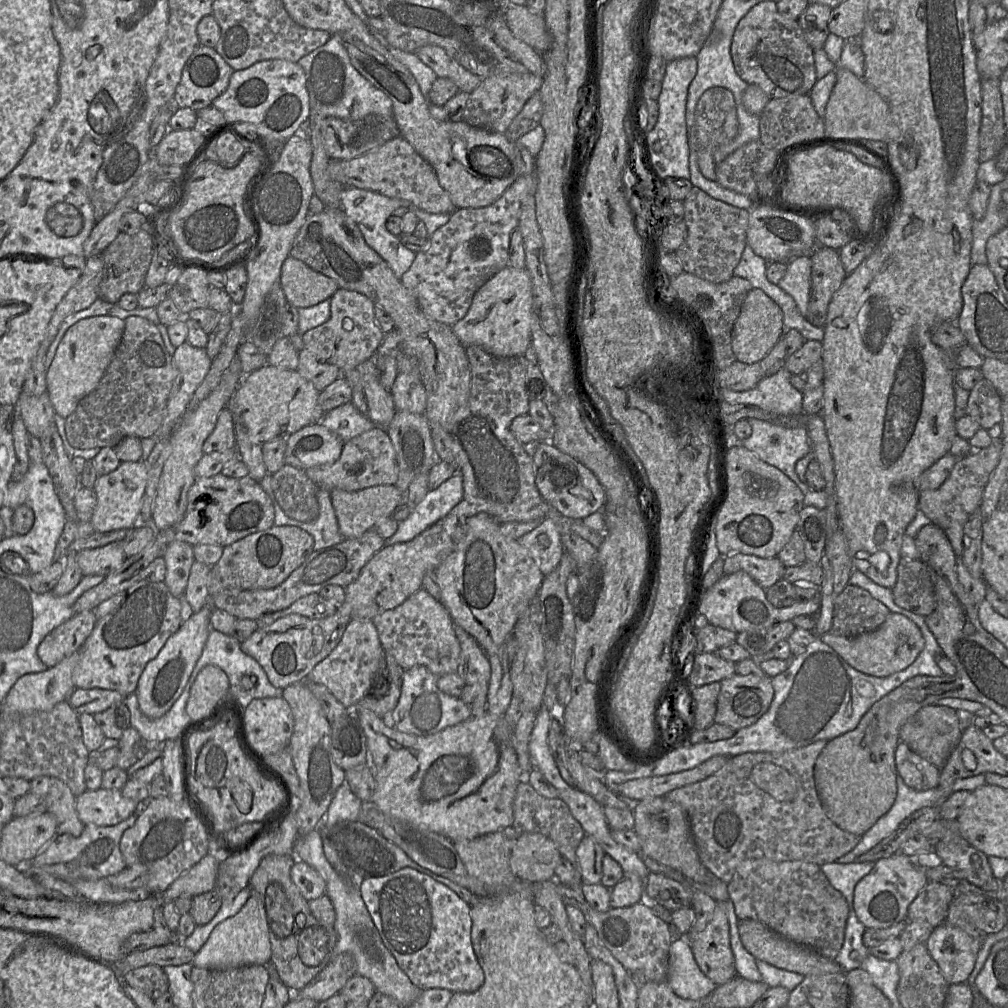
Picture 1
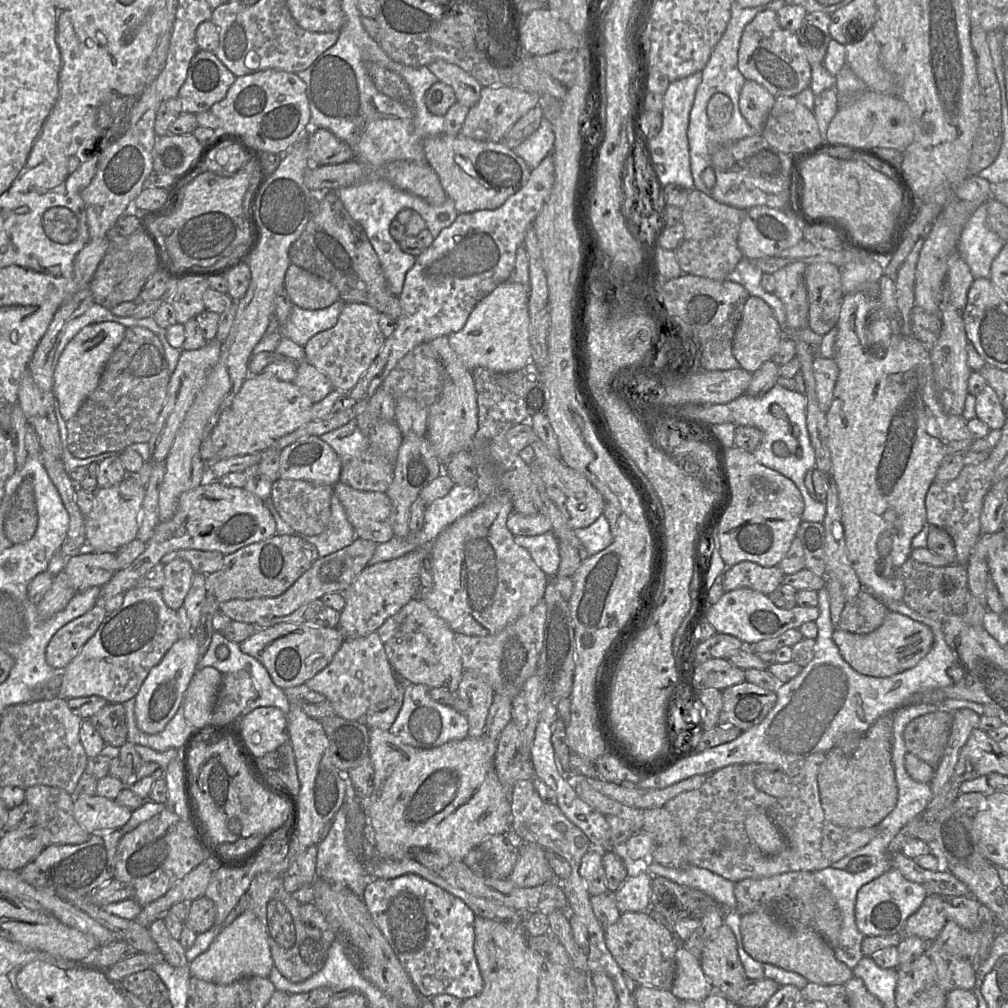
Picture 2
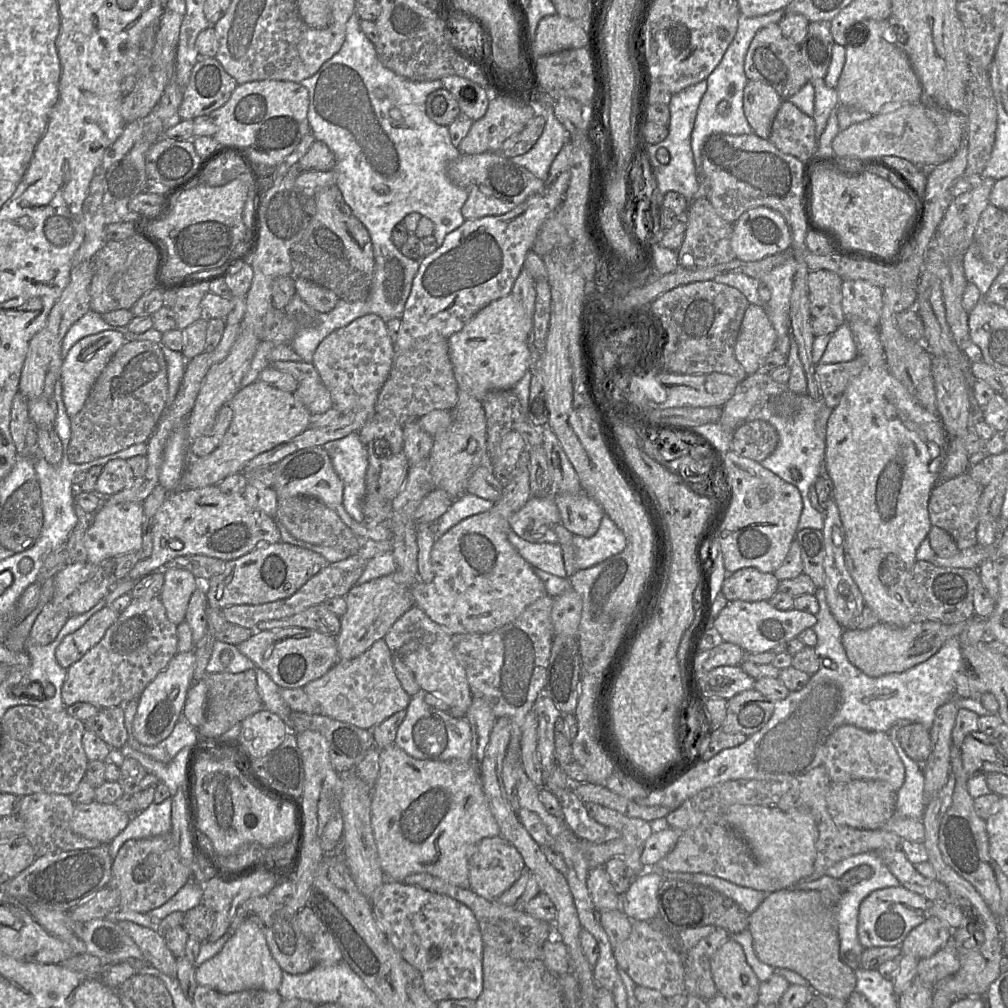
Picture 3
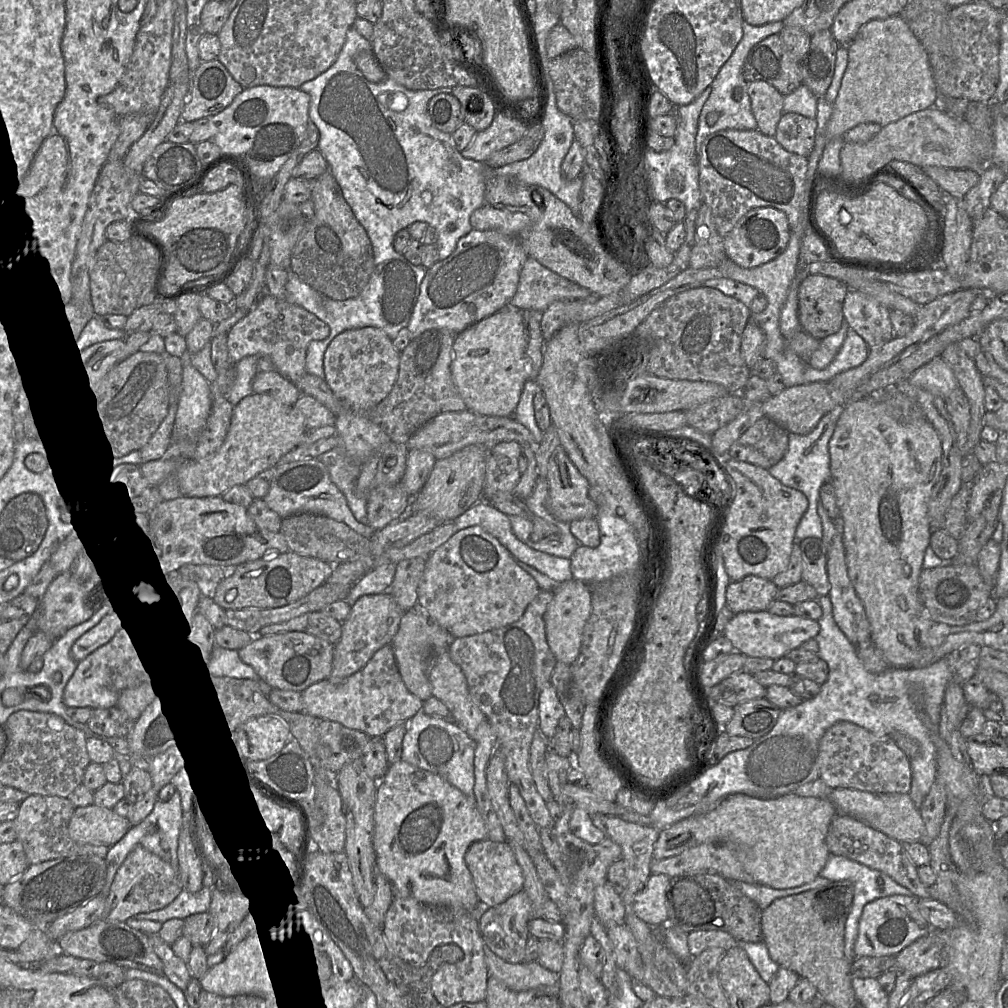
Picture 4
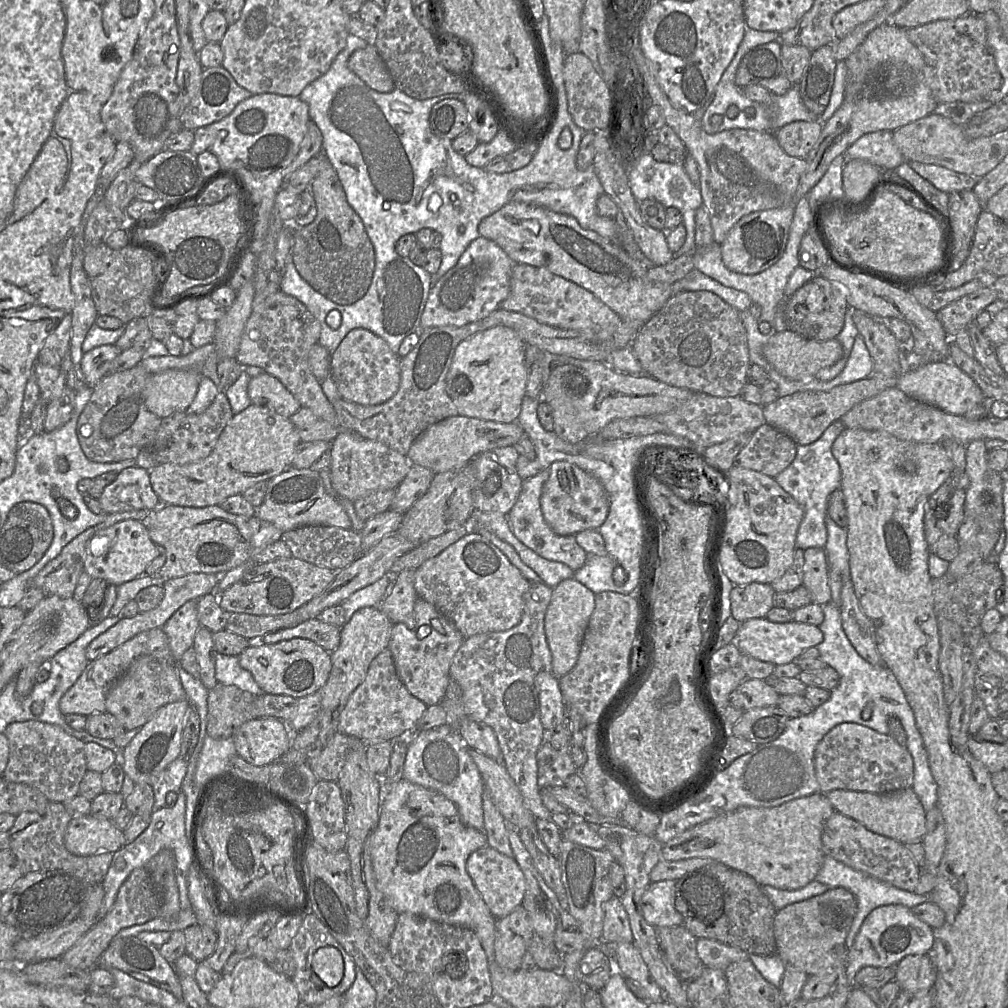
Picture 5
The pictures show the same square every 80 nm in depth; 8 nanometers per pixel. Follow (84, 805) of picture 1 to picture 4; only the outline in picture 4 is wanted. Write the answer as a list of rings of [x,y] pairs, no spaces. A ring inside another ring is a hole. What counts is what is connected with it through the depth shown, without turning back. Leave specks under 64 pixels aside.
[[[94,803],[75,808],[68,823],[69,836],[73,841],[107,847],[117,843],[129,828],[129,819]]]

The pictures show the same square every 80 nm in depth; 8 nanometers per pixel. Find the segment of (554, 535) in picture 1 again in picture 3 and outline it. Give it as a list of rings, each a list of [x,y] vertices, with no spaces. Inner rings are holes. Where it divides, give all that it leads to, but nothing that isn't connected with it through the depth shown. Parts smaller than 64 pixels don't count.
[[[511,527],[508,528],[507,537],[511,545],[533,567],[558,577],[568,577],[559,544],[526,541],[514,533]]]

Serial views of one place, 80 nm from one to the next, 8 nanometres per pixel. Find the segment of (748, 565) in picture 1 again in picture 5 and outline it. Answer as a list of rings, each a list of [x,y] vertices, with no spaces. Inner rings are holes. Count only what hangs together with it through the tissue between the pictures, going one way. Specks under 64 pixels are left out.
[[[769,583],[734,585],[730,592],[732,616],[740,623],[751,618],[766,617],[774,607],[775,593]]]

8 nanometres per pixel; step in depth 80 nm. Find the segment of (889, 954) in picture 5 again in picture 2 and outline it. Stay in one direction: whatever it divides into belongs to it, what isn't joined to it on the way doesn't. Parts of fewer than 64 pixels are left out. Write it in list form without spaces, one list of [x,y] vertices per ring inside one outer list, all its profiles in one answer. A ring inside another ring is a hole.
[[[891,867],[859,889],[855,905],[856,924],[864,937],[903,935],[907,919],[920,908],[927,895],[922,885],[906,879],[898,869]]]

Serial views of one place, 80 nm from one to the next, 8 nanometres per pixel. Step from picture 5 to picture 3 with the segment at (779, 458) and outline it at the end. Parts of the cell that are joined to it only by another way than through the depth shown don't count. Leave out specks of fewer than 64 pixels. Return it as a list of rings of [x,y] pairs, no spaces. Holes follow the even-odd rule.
[[[756,419],[746,421],[734,431],[731,450],[760,463],[775,451],[778,443],[779,435],[775,427]]]

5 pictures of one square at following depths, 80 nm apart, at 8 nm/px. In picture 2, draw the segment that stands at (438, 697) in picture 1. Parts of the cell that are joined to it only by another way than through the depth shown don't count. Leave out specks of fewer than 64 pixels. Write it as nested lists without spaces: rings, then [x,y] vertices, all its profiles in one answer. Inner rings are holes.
[[[404,683],[403,704],[390,731],[411,746],[433,748],[468,737],[469,722],[465,715],[453,707],[433,700],[428,687],[422,684]]]

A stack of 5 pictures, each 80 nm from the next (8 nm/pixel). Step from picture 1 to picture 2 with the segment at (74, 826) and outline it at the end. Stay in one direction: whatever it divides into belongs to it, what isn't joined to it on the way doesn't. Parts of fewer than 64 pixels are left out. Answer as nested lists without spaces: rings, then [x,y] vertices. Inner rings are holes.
[[[35,785],[27,788],[25,801],[35,812],[35,825],[41,830],[45,847],[51,844],[77,845],[86,842],[90,834],[75,820],[74,797],[66,791],[47,785]]]

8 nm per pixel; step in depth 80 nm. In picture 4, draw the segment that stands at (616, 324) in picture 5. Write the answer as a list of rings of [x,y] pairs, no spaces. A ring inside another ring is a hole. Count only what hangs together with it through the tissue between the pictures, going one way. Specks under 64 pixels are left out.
[[[528,257],[520,273],[517,291],[507,307],[544,312],[556,301],[576,301],[592,293]]]

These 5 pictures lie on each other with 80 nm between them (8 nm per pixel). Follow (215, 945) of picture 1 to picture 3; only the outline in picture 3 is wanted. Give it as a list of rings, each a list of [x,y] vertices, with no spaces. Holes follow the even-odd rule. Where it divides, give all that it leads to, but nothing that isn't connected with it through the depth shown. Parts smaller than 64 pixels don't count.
[[[246,920],[227,940],[221,951],[196,968],[197,983],[224,994],[245,990],[278,991],[283,970],[277,964],[267,945],[264,933],[253,921]]]

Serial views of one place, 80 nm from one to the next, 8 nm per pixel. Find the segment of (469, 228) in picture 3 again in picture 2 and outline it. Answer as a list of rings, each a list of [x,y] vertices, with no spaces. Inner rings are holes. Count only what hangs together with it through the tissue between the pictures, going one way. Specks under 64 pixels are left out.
[[[552,155],[546,156],[539,166],[531,170],[527,183],[516,194],[495,210],[480,210],[459,214],[456,220],[434,238],[432,244],[416,257],[415,264],[406,273],[402,292],[399,296],[401,315],[393,334],[385,339],[384,345],[356,386],[349,392],[355,400],[373,396],[375,390],[384,383],[392,369],[415,347],[441,336],[449,336],[460,331],[467,322],[475,306],[500,284],[510,279],[516,260],[516,251],[523,245],[527,230],[546,202],[554,183],[554,162]]]

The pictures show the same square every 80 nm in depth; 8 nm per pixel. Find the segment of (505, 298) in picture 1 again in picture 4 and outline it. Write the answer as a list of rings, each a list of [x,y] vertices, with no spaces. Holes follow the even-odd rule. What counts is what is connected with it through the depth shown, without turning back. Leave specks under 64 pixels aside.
[[[506,307],[456,335],[452,348],[451,374],[466,409],[485,416],[513,417],[524,384],[529,379],[526,347],[523,310],[516,307]]]

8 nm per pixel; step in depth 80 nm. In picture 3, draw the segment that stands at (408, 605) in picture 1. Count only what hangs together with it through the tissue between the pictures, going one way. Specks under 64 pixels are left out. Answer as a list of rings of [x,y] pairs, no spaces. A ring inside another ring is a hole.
[[[413,605],[409,610],[407,610],[390,628],[390,630],[387,632],[387,634],[384,636],[384,640],[386,642],[386,644],[388,645],[391,653],[392,653],[392,663],[393,663],[393,655],[397,655],[401,658],[401,660],[412,670],[415,679],[417,681],[417,683],[420,685],[420,687],[422,688],[422,690],[424,692],[431,692],[434,693],[438,696],[440,696],[441,698],[443,698],[445,700],[445,702],[448,704],[449,706],[449,713],[454,716],[454,717],[458,717],[458,718],[465,718],[466,712],[469,709],[472,700],[473,700],[473,696],[470,690],[470,686],[466,677],[466,672],[464,670],[464,668],[462,667],[462,665],[460,664],[460,662],[458,661],[458,659],[456,658],[456,655],[454,653],[454,649],[453,649],[453,642],[452,642],[452,635],[446,630],[444,629],[441,625],[439,625],[438,623],[434,622],[429,616],[426,615],[426,613],[419,608],[417,605]]]

